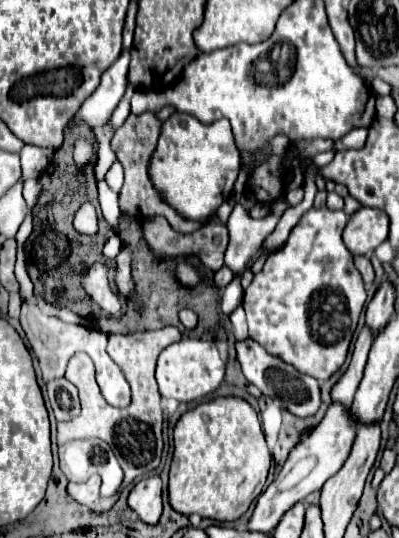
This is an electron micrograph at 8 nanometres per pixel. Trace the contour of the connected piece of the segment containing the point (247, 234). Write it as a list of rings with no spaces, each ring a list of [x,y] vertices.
[[[280,198],[280,200],[276,200],[276,204],[272,204],[272,212],[276,212],[276,216],[266,216],[266,218],[256,220],[250,216],[250,212],[242,204],[234,206],[234,210],[228,218],[228,224],[226,224],[230,242],[228,242],[226,256],[224,256],[224,264],[234,274],[244,272],[246,264],[256,256],[264,238],[268,234],[272,234],[272,230],[276,228],[276,224],[286,208],[288,208],[286,200]]]

